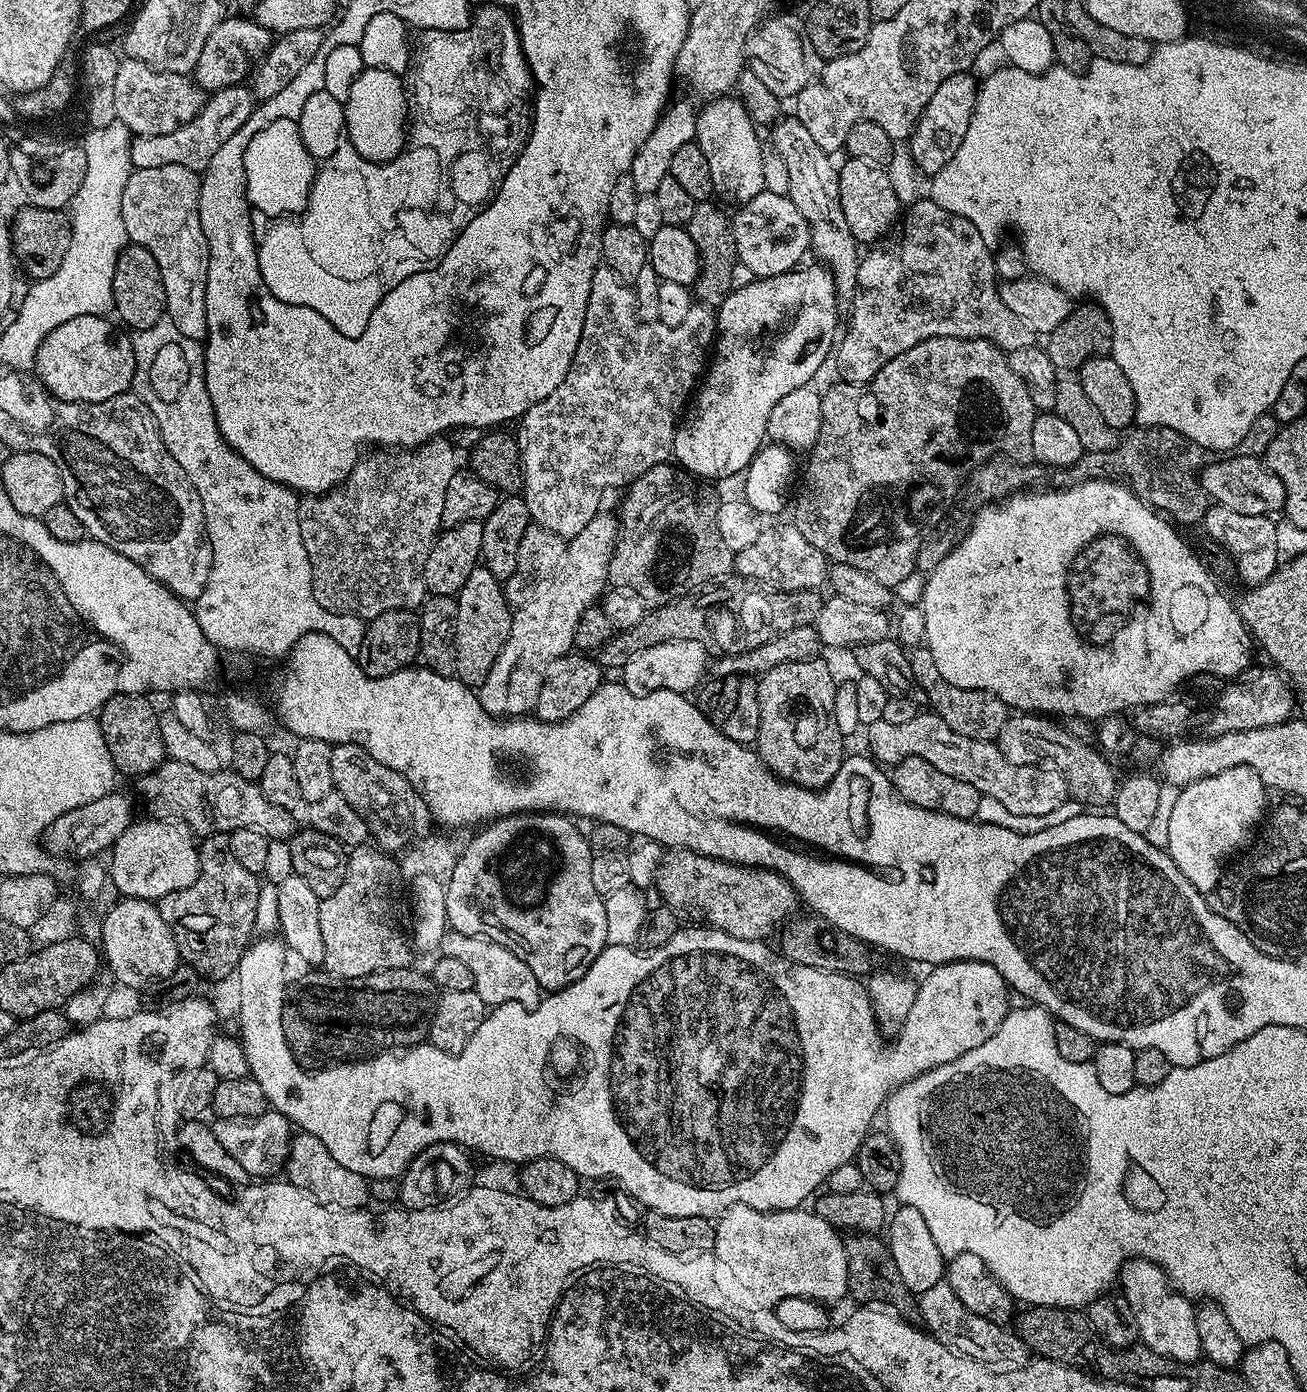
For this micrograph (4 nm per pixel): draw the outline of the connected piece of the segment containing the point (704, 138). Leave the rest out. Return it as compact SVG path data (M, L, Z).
M724 94L712 98L703 109L699 109L696 118L695 143L700 145L702 154L706 154L706 162L710 162L710 174L716 179L716 192L728 200L736 200L737 205L745 204L750 198L765 191L763 180L763 154L760 146L757 125L752 123L748 112L739 99Z

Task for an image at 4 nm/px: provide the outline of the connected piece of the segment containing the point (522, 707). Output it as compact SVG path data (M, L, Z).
M607 510L601 511L590 522L586 522L586 530L582 530L582 534L571 537L565 543L562 558L558 558L554 574L541 588L540 593L513 611L510 634L506 638L504 648L498 654L494 666L490 666L490 674L478 688L480 705L484 707L485 712L497 718L524 718L535 709L542 682L546 678L546 670L550 670L550 662L573 651L574 630L578 626L578 618L582 618L584 611L593 607L606 591L608 567L616 550L617 539L617 517L613 513L611 516Z

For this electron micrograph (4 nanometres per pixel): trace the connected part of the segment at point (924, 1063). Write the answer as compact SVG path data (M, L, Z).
M684 926L677 930L675 934L659 948L659 950L652 950L647 954L632 946L627 948L623 948L622 946L606 946L602 950L602 954L598 954L598 958L594 958L590 970L586 970L586 974L582 974L582 978L578 978L578 982L574 982L570 986L566 986L565 988L545 995L537 1008L523 1008L520 1004L495 1005L495 1007L485 1015L484 1021L478 1026L478 1030L474 1030L474 1038L470 1038L470 1042L466 1042L466 1046L462 1052L455 1054L443 1052L442 1050L435 1048L431 1042L425 1042L423 1044L413 1044L410 1048L385 1050L379 1054L373 1055L371 1058L357 1058L351 1062L332 1062L327 1066L317 1067L320 1068L317 1072L307 1072L307 1070L300 1065L303 1063L298 1059L296 1053L292 1051L292 1047L286 1042L286 1034L282 1030L282 1006L284 1005L284 994L286 991L286 979L284 980L284 956L286 957L286 949L284 947L284 941L280 938L264 939L268 940L260 940L260 938L253 939L252 943L248 945L247 950L242 954L240 967L238 969L238 977L240 976L240 1032L238 1031L238 1039L242 1046L242 1050L245 1051L246 1062L248 1063L248 1075L258 1082L258 1086L262 1086L262 1094L266 1094L269 1105L284 1115L285 1118L289 1120L290 1124L299 1129L299 1131L314 1134L314 1138L318 1138L318 1142L322 1142L322 1146L326 1146L326 1150L330 1150L330 1158L334 1158L334 1162L338 1162L338 1166L346 1166L346 1170L354 1170L354 1174L362 1174L367 1181L390 1179L392 1177L396 1178L407 1170L408 1163L411 1162L415 1156L422 1154L422 1150L426 1150L435 1144L458 1144L469 1153L475 1154L475 1152L481 1152L482 1155L489 1156L492 1160L509 1160L510 1163L516 1164L515 1166L523 1165L530 1160L537 1160L538 1158L546 1158L549 1156L558 1162L566 1162L566 1166L570 1166L570 1170L574 1170L577 1176L581 1178L587 1178L587 1176L589 1176L592 1180L604 1180L609 1176L610 1179L617 1180L617 1182L628 1191L625 1193L627 1193L631 1199L637 1200L645 1209L657 1212L658 1214L670 1214L671 1216L706 1216L709 1218L716 1218L727 1212L729 1208L734 1207L736 1204L749 1204L754 1210L762 1210L763 1212L791 1212L799 1209L801 1205L803 1205L800 1203L802 1203L808 1195L811 1197L813 1193L823 1189L825 1185L827 1185L830 1174L834 1174L834 1170L838 1170L838 1166L850 1164L855 1161L857 1150L862 1146L862 1142L866 1139L868 1133L873 1131L874 1124L872 1124L872 1119L874 1119L879 1112L881 1115L888 1097L891 1096L901 1084L906 1083L907 1080L912 1080L916 1076L921 1076L926 1070L934 1070L946 1062L954 1062L954 1058L962 1058L962 1054L970 1054L970 1050L974 1050L974 1046L982 1046L982 1042L989 1040L994 1034L994 1030L998 1030L998 1026L1002 1026L1002 1022L1009 1013L1006 998L1010 989L1008 985L1005 984L1002 974L998 974L998 970L994 970L994 966L990 966L986 962L974 962L973 960L959 960L953 964L941 964L933 967L931 971L929 971L932 973L930 973L924 981L922 979L919 981L916 997L914 998L914 1006L910 1010L910 1014L906 1018L906 1022L902 1026L899 1036L895 1037L891 1042L884 1042L888 1044L880 1044L880 1040L882 1041L882 1033L880 1029L876 1027L876 1015L872 1013L872 1003L868 997L867 987L865 987L863 983L857 982L851 976L843 976L842 973L835 970L811 968L810 966L794 964L790 960L785 960L779 951L773 950L773 952L771 952L771 950L767 948L769 945L759 940L734 938L730 934L719 932L717 928L710 928L707 926Z

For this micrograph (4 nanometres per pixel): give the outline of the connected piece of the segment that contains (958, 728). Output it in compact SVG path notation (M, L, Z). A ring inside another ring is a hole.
M926 646L911 649L908 661L915 687L921 688L925 698L928 699L927 707L940 716L942 722L946 722L946 726L950 726L950 730L975 740L995 741L999 737L1002 726L1010 715L1008 705L989 692L950 686L950 682L946 682L946 678L942 678L942 674L938 674L938 666L934 666L934 654L930 654L930 650Z

